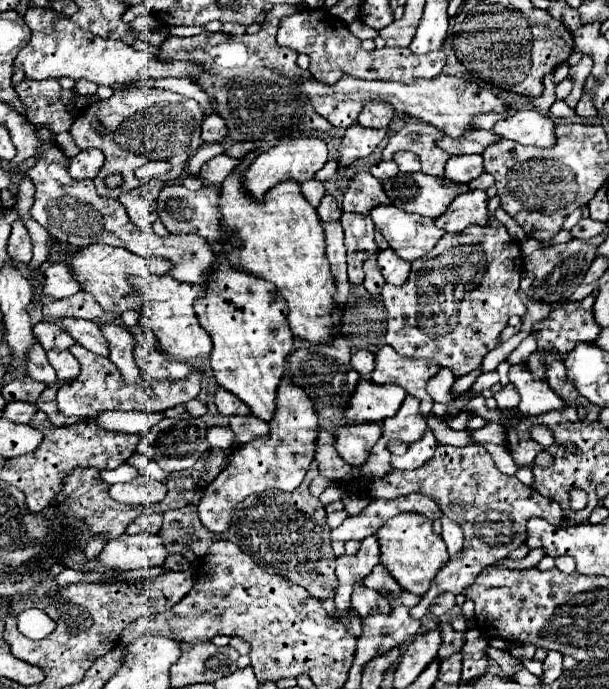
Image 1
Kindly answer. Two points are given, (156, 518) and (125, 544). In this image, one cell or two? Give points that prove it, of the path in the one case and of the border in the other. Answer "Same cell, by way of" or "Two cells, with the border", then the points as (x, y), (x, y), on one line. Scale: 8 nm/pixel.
Two cells, with the border (125, 532), (128, 533), (128, 535), (137, 535), (138, 533), (145, 532), (152, 535), (158, 534)

